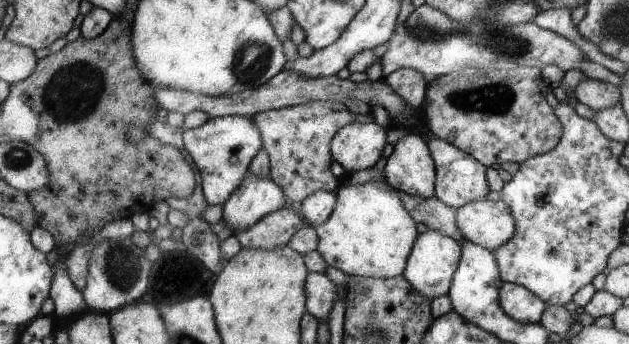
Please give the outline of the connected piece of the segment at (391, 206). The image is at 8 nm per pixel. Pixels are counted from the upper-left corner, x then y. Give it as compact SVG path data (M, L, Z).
M383 180L359 185L348 185L343 182L336 193L338 200L333 215L324 224L314 225L319 236L317 249L324 255L326 262L341 270L346 277L389 279L404 275L414 245L421 234L416 228L417 220L407 211L399 192Z

